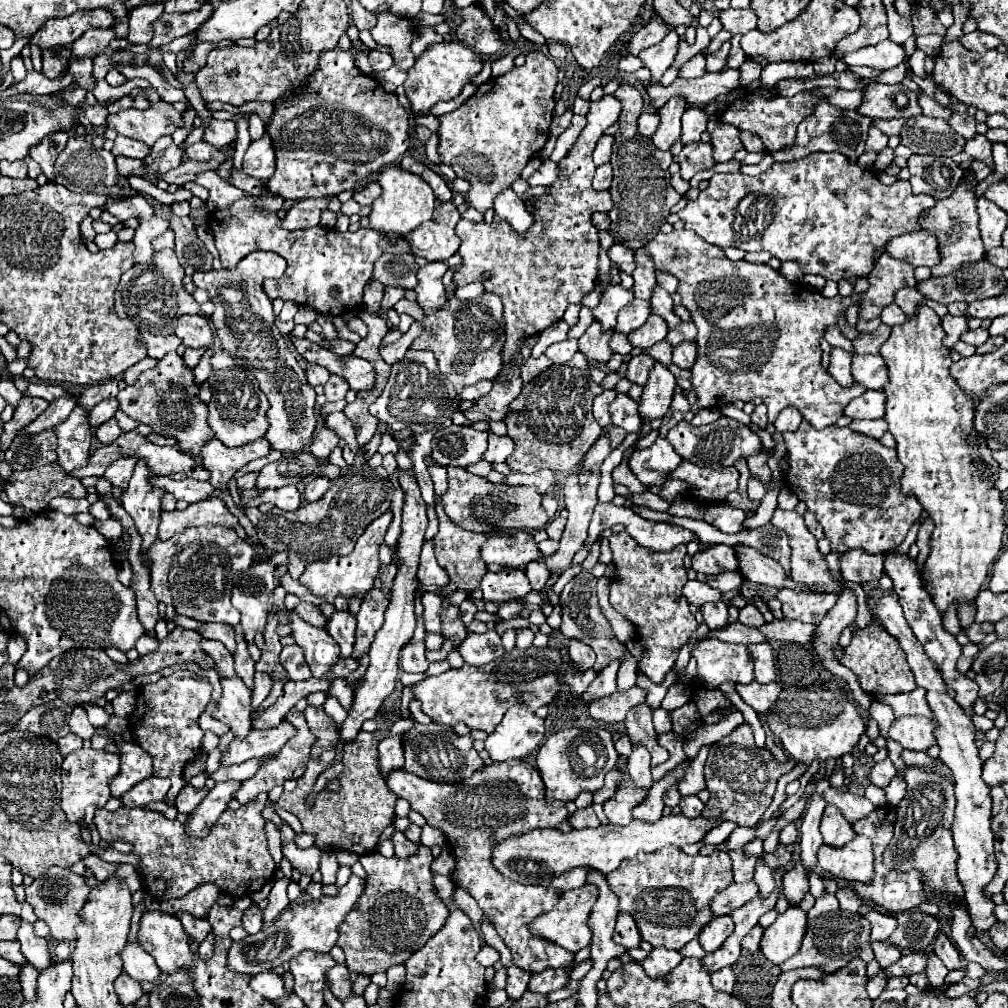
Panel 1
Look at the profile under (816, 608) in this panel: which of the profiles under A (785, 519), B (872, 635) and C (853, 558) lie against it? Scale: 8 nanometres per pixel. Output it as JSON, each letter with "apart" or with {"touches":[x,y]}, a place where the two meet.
{"A":{"touches":[831,591]},"B":"apart","C":"apart"}

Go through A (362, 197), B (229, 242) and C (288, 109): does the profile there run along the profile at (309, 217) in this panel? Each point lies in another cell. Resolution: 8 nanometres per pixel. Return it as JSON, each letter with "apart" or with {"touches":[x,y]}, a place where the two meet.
{"A":"apart","B":{"touches":[297,228]},"C":{"touches":[315,197]}}

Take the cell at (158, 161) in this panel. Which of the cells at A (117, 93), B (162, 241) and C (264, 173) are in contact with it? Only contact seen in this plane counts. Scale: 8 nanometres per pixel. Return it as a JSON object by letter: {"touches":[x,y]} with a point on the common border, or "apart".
{"A":"apart","B":"apart","C":"apart"}

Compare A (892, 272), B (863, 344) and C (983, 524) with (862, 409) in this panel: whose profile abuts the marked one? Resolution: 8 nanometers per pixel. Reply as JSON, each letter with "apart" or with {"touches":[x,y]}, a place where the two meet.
{"A":{"touches":[851,400]},"B":"apart","C":{"touches":[885,402]}}

